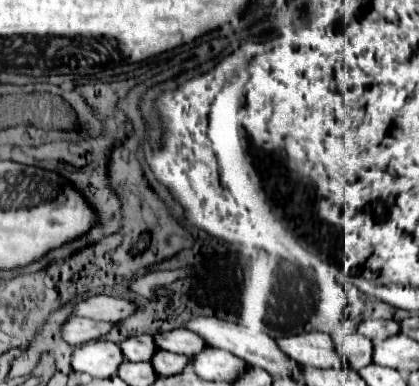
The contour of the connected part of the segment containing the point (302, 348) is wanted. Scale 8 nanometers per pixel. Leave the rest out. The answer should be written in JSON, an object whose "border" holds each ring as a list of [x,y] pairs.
{"border":[[[301,333],[301,335],[291,335],[291,337],[279,337],[275,339],[279,349],[289,355],[293,361],[301,365],[311,365],[311,367],[345,367],[343,359],[339,359],[333,341],[327,333]]]}

